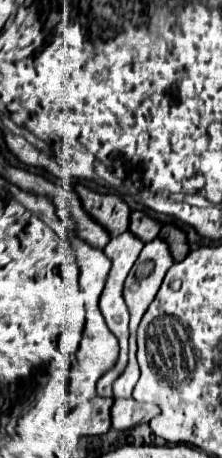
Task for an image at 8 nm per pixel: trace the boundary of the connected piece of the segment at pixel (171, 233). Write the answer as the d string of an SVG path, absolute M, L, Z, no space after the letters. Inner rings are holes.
M166 224L166 226L162 226L162 230L160 230L158 238L160 238L160 240L164 240L164 242L168 244L168 248L170 248L170 254L172 254L174 262L180 262L180 260L188 254L186 234L184 234L180 228L176 228L176 226L172 226L172 224Z

